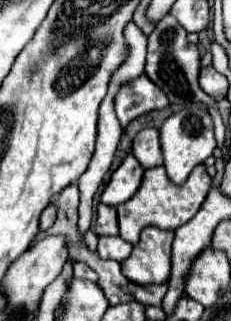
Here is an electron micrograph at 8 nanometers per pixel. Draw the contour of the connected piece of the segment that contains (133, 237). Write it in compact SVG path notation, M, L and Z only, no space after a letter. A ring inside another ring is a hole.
M203 165L195 167L191 177L181 187L179 185L171 185L171 181L167 179L163 167L147 169L139 193L135 193L135 197L131 197L131 201L127 201L127 205L119 205L117 207L121 237L135 245L139 241L139 233L149 225L155 225L155 227L165 229L165 231L175 231L177 227L187 223L199 211L201 203L207 197L209 187L211 187L211 177L207 175Z

